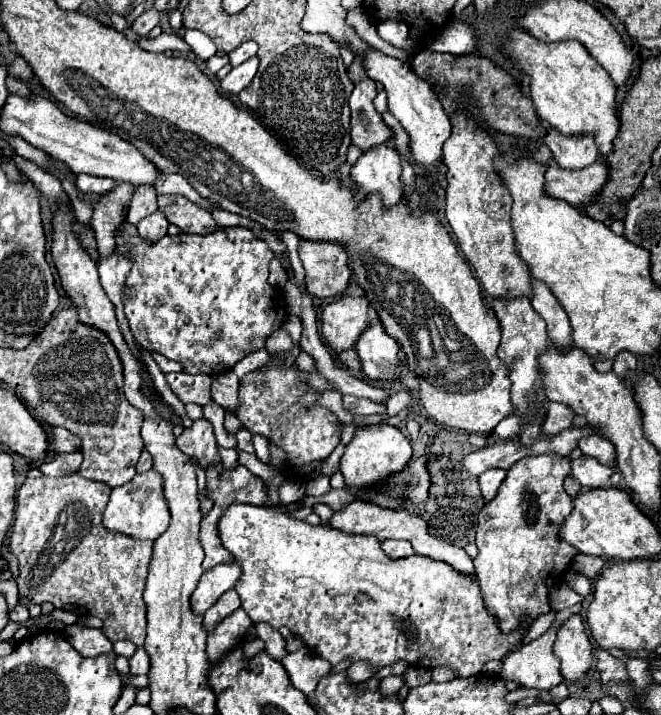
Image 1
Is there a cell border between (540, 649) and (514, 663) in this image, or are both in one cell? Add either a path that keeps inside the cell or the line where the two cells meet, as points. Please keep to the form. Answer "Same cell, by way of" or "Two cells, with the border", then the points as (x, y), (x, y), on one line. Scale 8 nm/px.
Same cell, by way of (528, 660)

